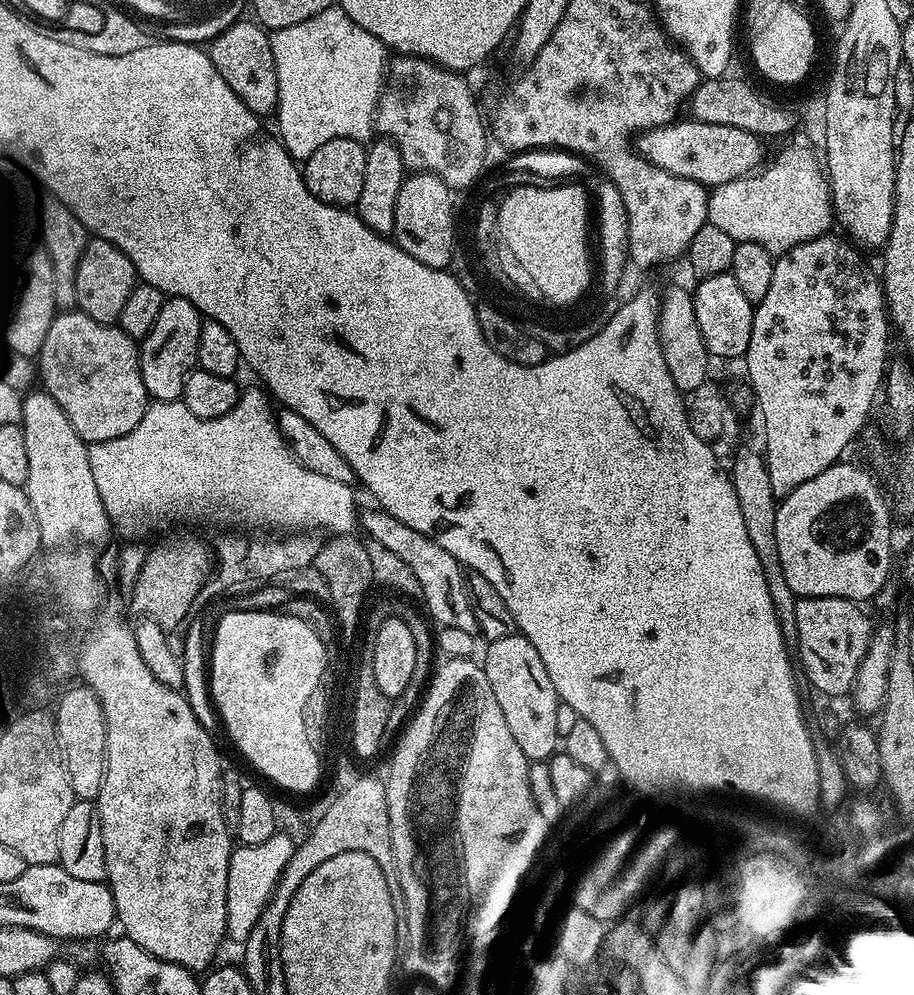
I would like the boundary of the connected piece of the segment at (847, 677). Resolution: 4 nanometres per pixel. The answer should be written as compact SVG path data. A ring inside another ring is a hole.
M802 596L797 599L796 602L796 625L798 626L798 634L796 635L794 644L795 647L800 647L800 660L798 656L798 664L804 672L808 675L808 680L812 683L811 687L818 691L825 691L828 694L849 695L851 693L854 682L856 681L856 675L858 674L858 666L862 662L862 658L866 658L866 650L870 646L872 641L872 634L874 631L874 624L868 621L868 616L863 612L861 605L854 600L843 600L842 598L834 598L833 596Z

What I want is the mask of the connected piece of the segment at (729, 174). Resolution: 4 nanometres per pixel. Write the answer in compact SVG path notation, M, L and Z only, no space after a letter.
M680 118L660 128L647 129L638 136L638 151L649 162L709 189L751 176L765 163L764 144L765 141L750 130L738 130L738 126L718 126L691 118Z

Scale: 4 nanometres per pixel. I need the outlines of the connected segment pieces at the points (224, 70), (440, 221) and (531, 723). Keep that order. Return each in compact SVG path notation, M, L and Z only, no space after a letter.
M241 18L222 30L206 48L218 74L226 78L230 90L246 102L252 113L261 118L271 117L278 102L278 70L274 66L274 50L269 29L255 19Z
M412 172L405 175L394 207L392 232L396 245L410 258L418 258L422 266L447 269L452 262L452 252L458 237L456 212L452 209L453 189L432 172Z
M519 634L498 638L491 641L487 647L484 660L482 659L486 682L490 682L490 690L494 690L494 698L506 718L506 726L510 726L510 734L514 734L514 742L518 742L522 754L526 754L528 761L547 761L558 748L558 728L556 732L558 697L554 690L554 682L550 682L550 674L546 674L546 666L542 666L542 658L538 658L538 650L534 650L532 643Z

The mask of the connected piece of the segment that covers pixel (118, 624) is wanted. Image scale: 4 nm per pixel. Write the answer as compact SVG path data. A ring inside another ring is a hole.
M112 620L109 624L94 629L89 634L84 649L80 652L80 672L84 675L83 683L92 688L100 700L102 714L106 718L104 781L100 797L94 803L100 811L102 846L106 850L106 870L108 871L106 883L112 890L119 927L124 927L123 935L138 946L142 946L142 950L146 950L166 962L174 962L191 972L203 973L213 963L218 944L226 937L226 874L234 847L233 833L228 830L223 818L220 752L216 749L211 734L204 729L203 722L196 717L191 702L183 696L185 693L170 686L162 686L162 682L158 682L158 678L154 678L154 674L150 674L146 662L142 662L142 654L138 654L136 633L129 625L127 628L122 621Z

